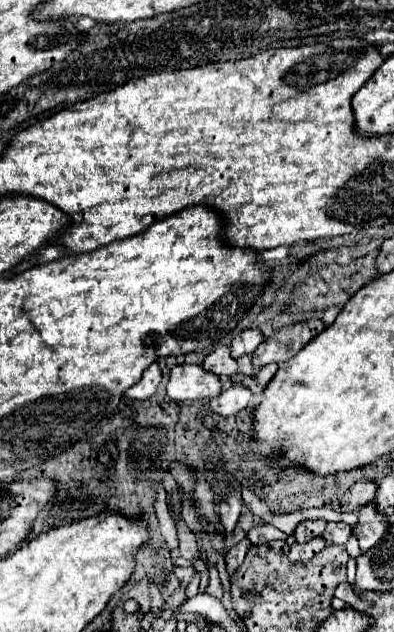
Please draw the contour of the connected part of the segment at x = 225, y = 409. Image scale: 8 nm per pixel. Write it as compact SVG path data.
M236 383L230 389L222 391L218 397L210 399L210 409L222 417L230 417L246 409L250 401L252 401L252 391L246 385Z

